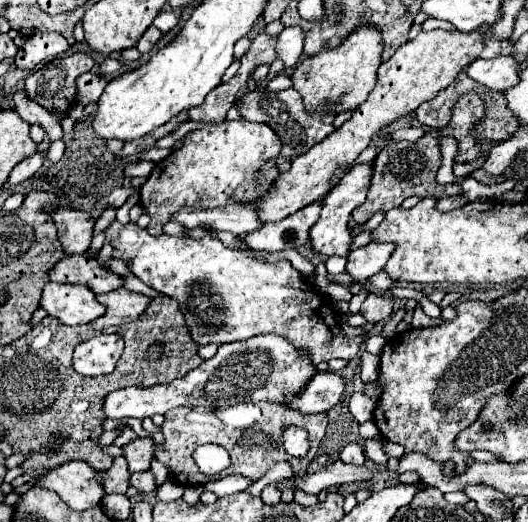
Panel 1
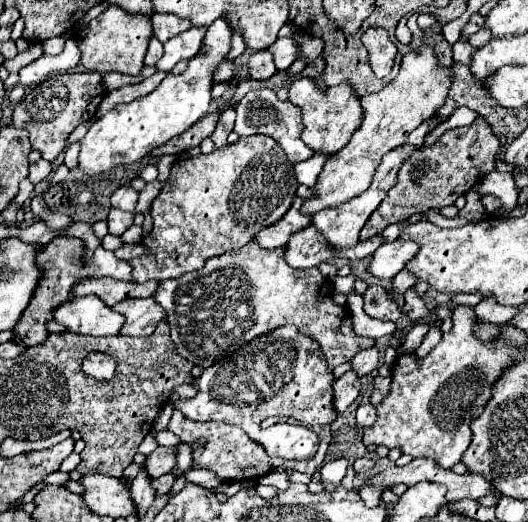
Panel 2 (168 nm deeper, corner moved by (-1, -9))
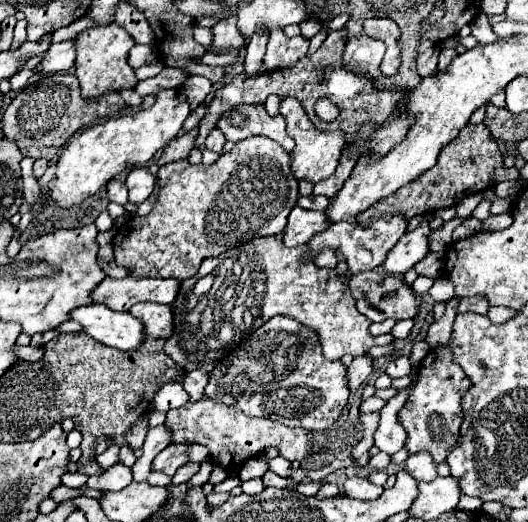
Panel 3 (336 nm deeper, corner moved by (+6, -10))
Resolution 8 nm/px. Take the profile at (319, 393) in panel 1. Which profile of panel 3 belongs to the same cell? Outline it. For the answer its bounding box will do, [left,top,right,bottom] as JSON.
[347,356,375,392]

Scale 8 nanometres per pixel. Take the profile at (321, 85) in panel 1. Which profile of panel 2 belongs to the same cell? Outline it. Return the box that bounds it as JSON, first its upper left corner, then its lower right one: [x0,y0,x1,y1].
[288,77,364,153]

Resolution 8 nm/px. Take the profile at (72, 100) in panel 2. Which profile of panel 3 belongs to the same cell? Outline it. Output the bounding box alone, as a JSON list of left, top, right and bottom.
[3,74,111,160]

